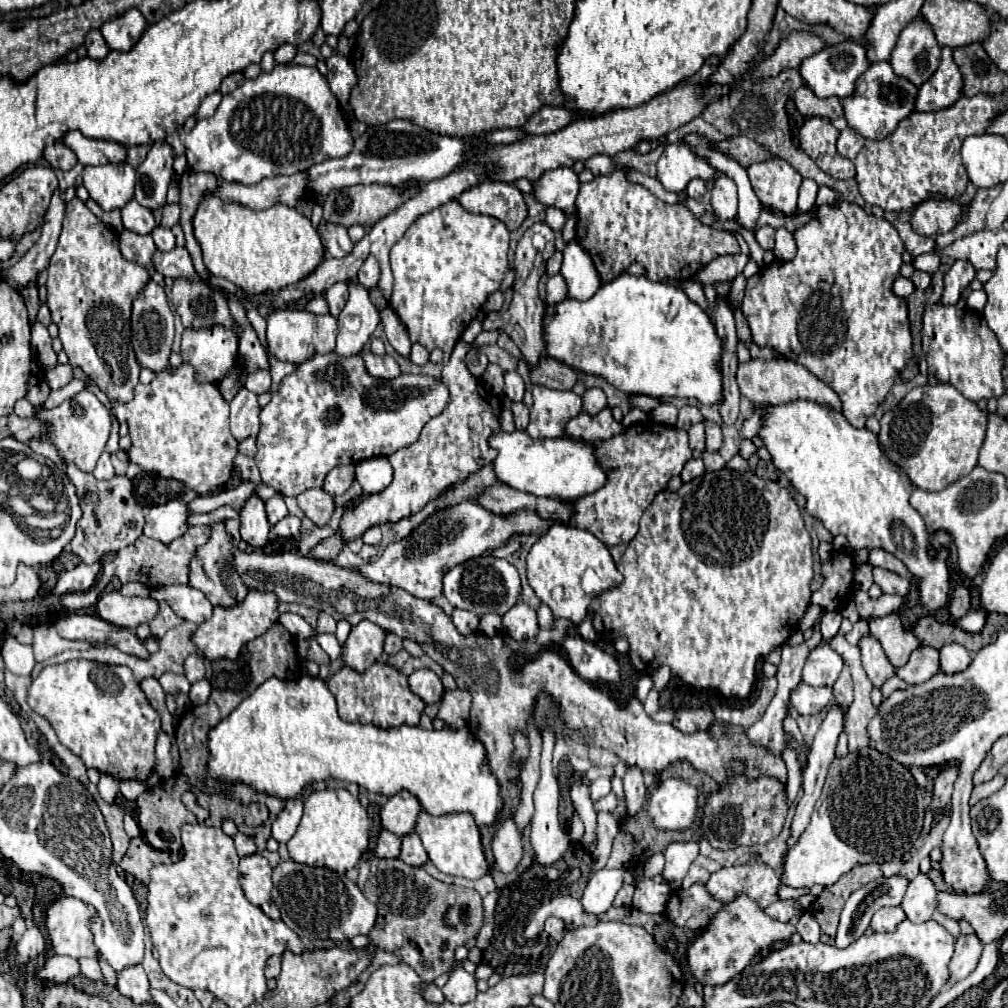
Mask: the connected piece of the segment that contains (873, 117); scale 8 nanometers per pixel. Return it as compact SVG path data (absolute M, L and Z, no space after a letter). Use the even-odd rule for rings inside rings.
M875 62L871 68L859 78L855 92L847 98L843 98L843 108L845 108L845 118L849 126L861 134L863 138L869 140L883 140L889 136L903 118L913 114L913 102L917 98L917 86L909 82L907 78L901 78L893 74L893 68L889 62Z

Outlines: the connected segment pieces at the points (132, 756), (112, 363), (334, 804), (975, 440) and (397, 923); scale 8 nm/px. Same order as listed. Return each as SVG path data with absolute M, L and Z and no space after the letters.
M69 660L45 666L27 690L27 704L49 720L61 744L77 754L87 768L95 768L119 780L145 780L155 768L155 740L161 730L161 718L151 704L147 704L143 690L127 666L109 666L91 660Z
M77 196L67 204L57 250L51 256L47 270L47 304L51 308L53 322L59 326L59 338L69 356L69 364L83 368L83 372L93 378L97 386L115 402L129 402L135 386L139 384L141 370L131 346L131 302L145 282L149 282L149 272L121 256L119 236L107 228Z
M323 790L311 792L305 802L303 818L297 826L297 832L287 842L291 860L307 866L327 868L339 874L355 868L361 854L369 844L369 816L367 810L353 798L347 790Z
M917 386L913 388L895 410L881 418L879 444L887 458L901 466L911 482L921 490L943 490L961 476L967 476L979 456L987 430L987 412L967 400L955 386Z
M371 858L359 864L359 890L377 906L377 922L369 932L369 944L399 956L425 982L445 974L455 962L455 948L477 938L485 922L479 892L443 884L423 868L407 866L401 858Z

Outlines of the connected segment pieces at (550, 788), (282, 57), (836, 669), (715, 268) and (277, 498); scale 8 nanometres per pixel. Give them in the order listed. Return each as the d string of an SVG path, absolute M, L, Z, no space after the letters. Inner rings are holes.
M545 728L543 730L543 754L541 754L541 780L535 788L535 814L533 814L533 820L531 820L531 846L535 850L535 858L539 864L543 866L551 866L553 862L557 862L565 850L569 848L571 844L571 838L569 834L561 828L559 824L559 818L557 818L557 802L559 802L559 786L557 786L557 780L553 776L553 770L551 770L551 756L553 756L553 746L555 746L555 734Z
M285 44L285 46L281 46L281 48L275 52L275 60L277 60L279 64L287 64L287 62L291 62L291 60L295 58L295 54L297 54L297 50L295 50L291 44Z
M819 644L805 662L803 682L813 688L833 686L835 680L839 678L841 668L843 668L843 658L829 644Z
M737 254L737 256L719 256L717 260L713 260L709 266L705 266L705 268L697 274L697 280L699 280L699 284L703 284L705 294L707 294L707 300L709 300L709 306L705 308L709 314L713 312L713 310L711 310L711 304L713 304L713 300L717 298L715 288L713 288L715 282L733 280L737 274L743 272L747 260L749 260L749 256L745 256L745 254Z
M275 494L273 498L267 500L267 518L271 524L279 522L281 518L287 516L287 506L285 506L285 500L281 494Z

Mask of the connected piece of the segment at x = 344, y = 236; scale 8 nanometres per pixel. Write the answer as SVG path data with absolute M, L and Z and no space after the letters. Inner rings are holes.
M321 220L317 230L319 230L319 234L321 234L323 242L325 242L325 248L327 248L329 256L343 258L343 256L347 256L353 250L353 242L351 242L345 226Z

